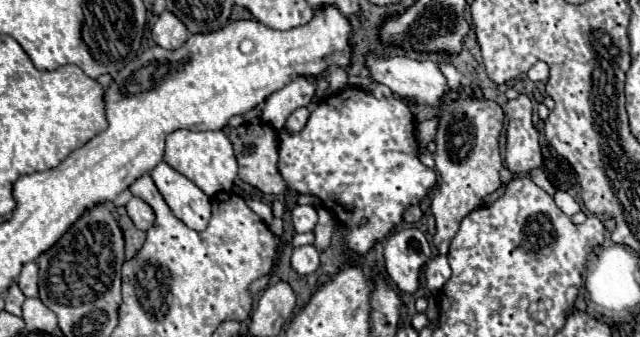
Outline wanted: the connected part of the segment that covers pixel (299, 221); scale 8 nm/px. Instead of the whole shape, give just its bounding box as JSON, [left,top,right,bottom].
[293,205,317,233]

